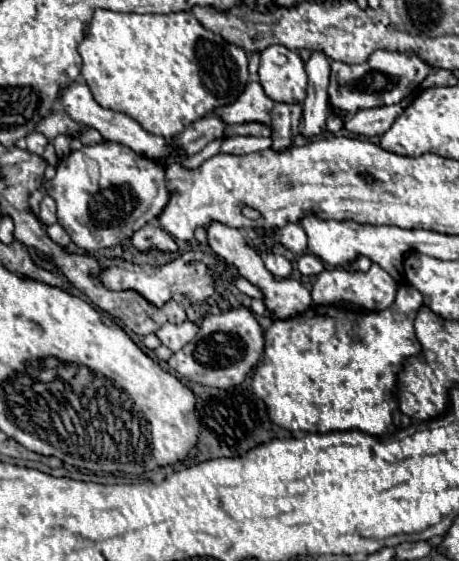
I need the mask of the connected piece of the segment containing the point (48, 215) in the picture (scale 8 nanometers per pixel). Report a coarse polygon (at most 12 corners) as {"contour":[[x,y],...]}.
{"contour":[[45,195],[41,201],[41,221],[53,225],[57,221],[53,197]]}

